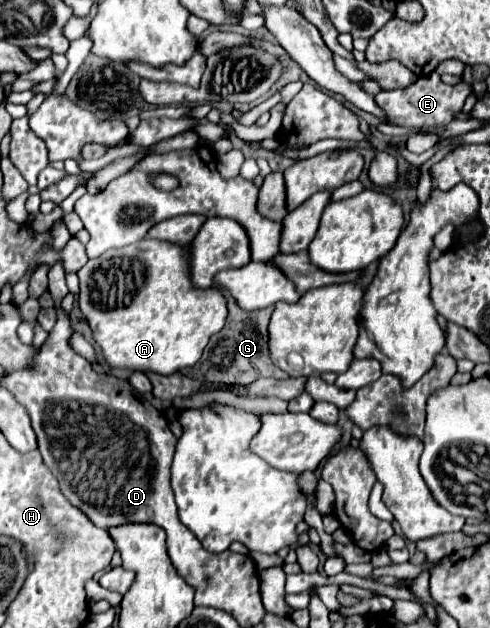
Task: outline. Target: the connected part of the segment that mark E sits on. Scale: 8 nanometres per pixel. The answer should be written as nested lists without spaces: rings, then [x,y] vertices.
[[[433,72],[429,76],[421,76],[413,86],[405,90],[381,90],[375,96],[377,106],[385,110],[391,122],[399,126],[443,126],[453,120],[453,114],[461,112],[465,98],[469,96],[471,86],[467,82],[459,82],[455,86],[447,86],[439,80],[439,74]]]

